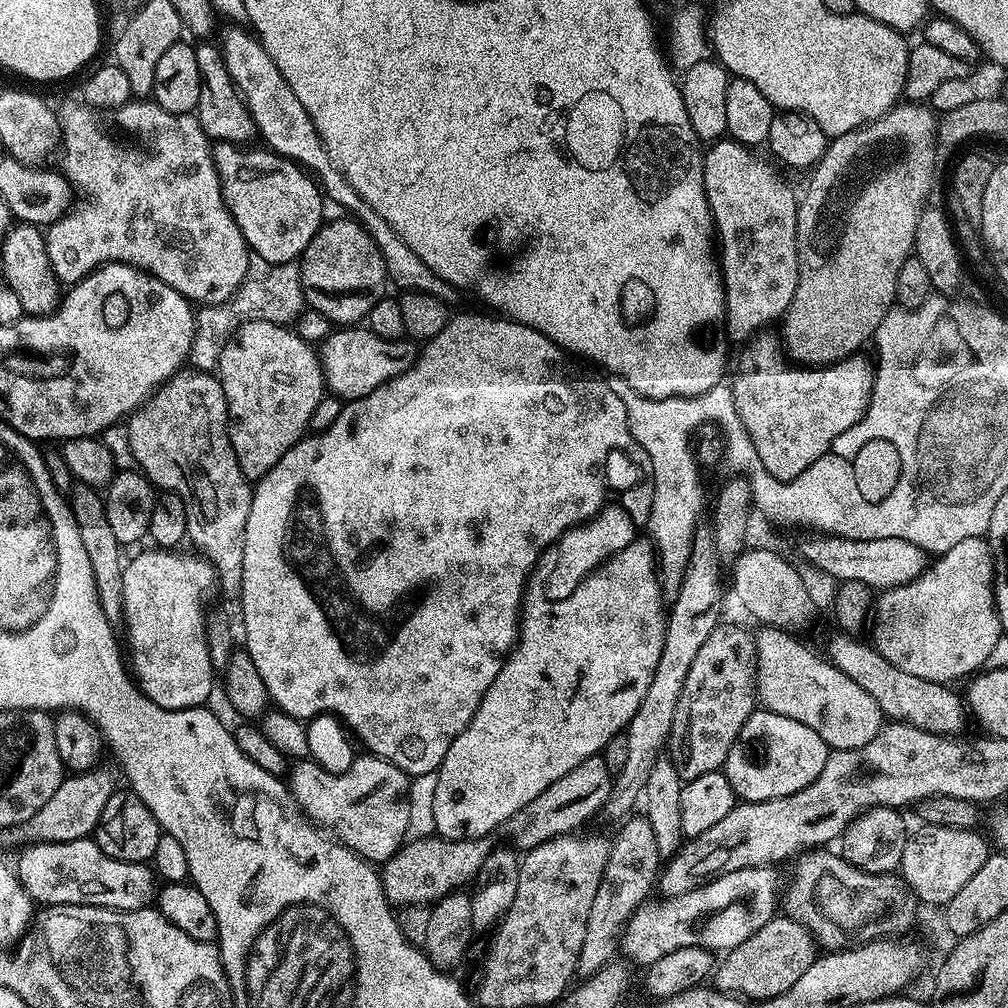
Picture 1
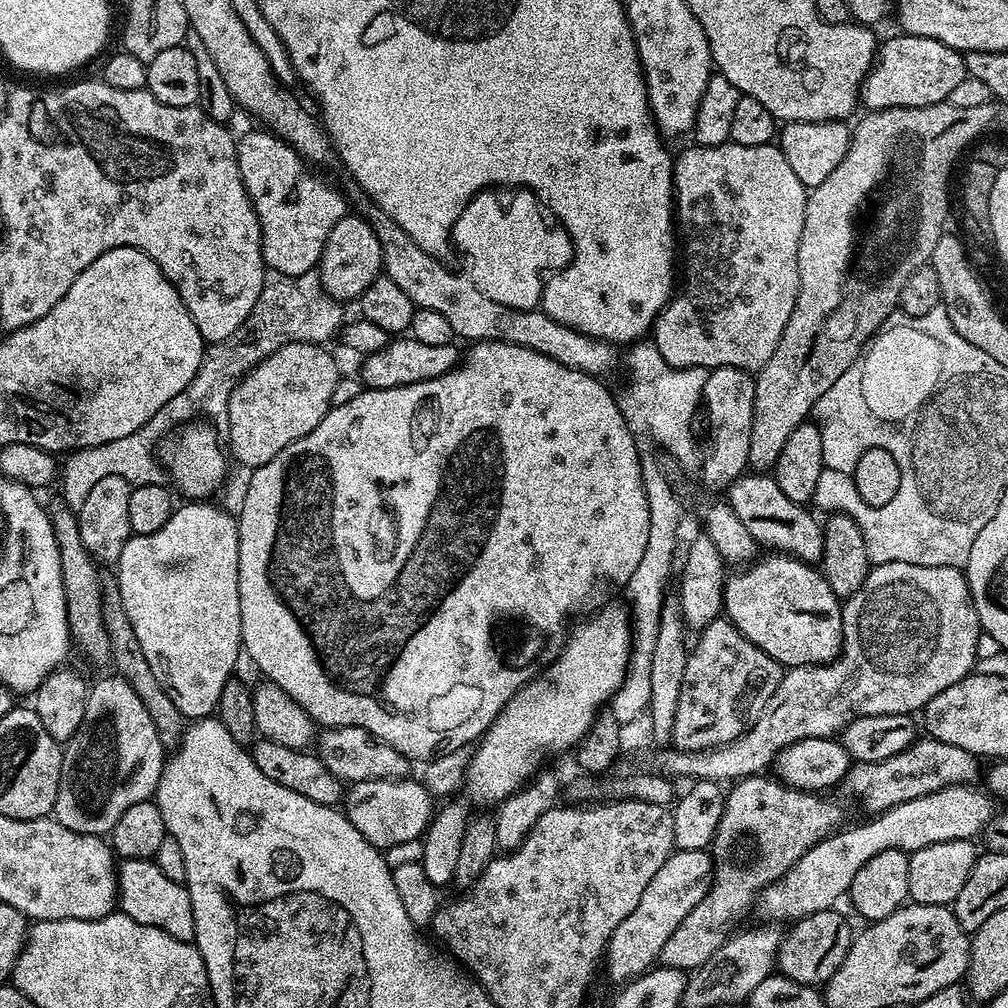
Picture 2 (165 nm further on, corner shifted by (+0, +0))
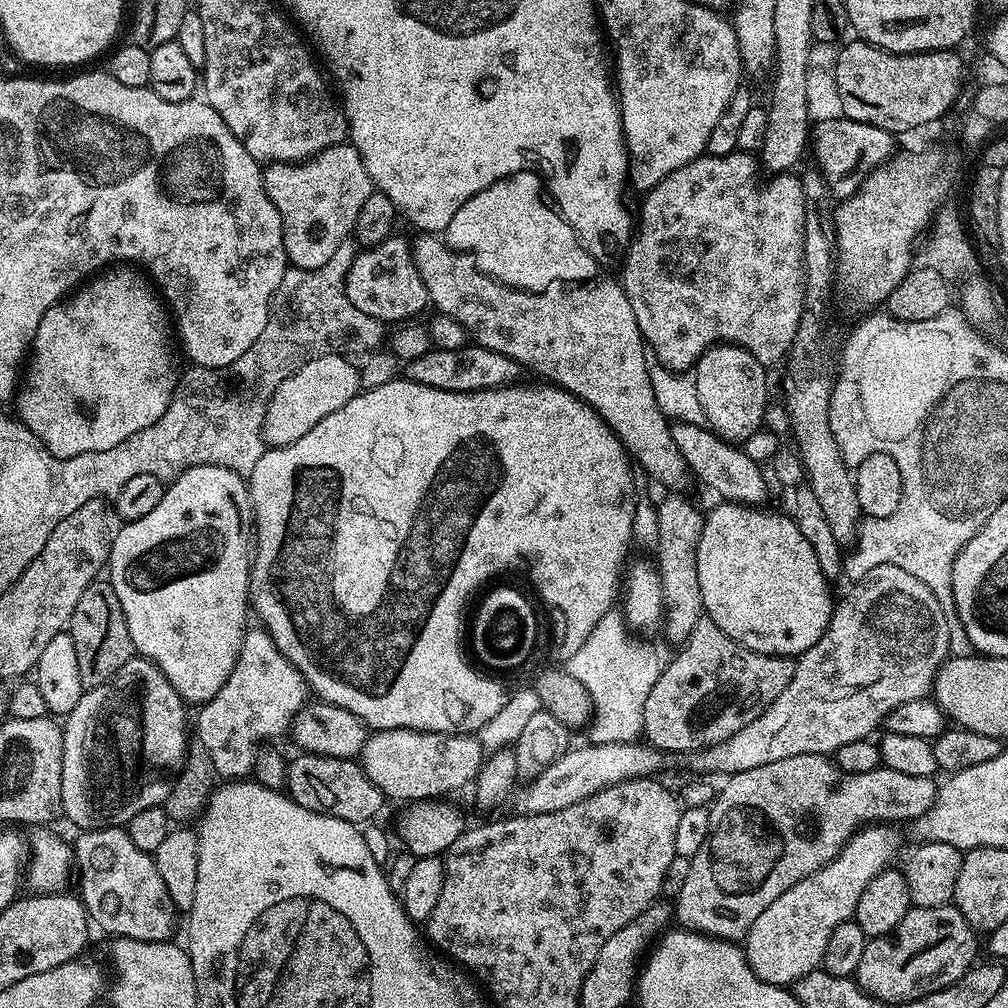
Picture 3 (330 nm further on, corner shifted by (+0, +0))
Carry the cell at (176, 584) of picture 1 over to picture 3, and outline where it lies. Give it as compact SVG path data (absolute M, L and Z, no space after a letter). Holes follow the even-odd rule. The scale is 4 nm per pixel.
M203 464L188 468L182 475L176 477L165 487L162 502L146 514L146 518L138 518L121 523L118 534L114 538L114 546L108 555L106 576L110 581L118 602L121 603L122 614L125 615L126 626L129 627L130 638L133 639L135 651L145 660L160 667L160 672L174 686L174 690L189 705L202 706L222 686L226 686L226 678L230 678L230 670L234 670L234 662L238 662L238 654L242 650L242 642L246 625L250 620L250 593L248 577L250 575L250 537L254 532L254 517L252 515L252 500L248 497L248 486L245 477L239 476L217 464Z

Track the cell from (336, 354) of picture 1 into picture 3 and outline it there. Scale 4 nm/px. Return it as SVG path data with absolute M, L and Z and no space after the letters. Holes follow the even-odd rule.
M465 346L458 350L432 348L426 354L407 361L402 368L403 379L447 392L481 392L487 388L501 388L513 383L521 372L520 365L506 354L479 346Z

